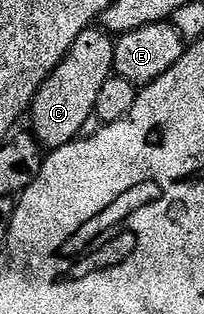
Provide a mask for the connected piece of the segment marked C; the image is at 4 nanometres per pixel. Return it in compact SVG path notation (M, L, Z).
M101 28L80 32L80 36L76 36L76 44L72 44L66 54L66 59L38 90L32 107L32 133L47 151L58 150L75 141L85 131L82 129L92 122L96 96L114 74L114 43L115 39Z

